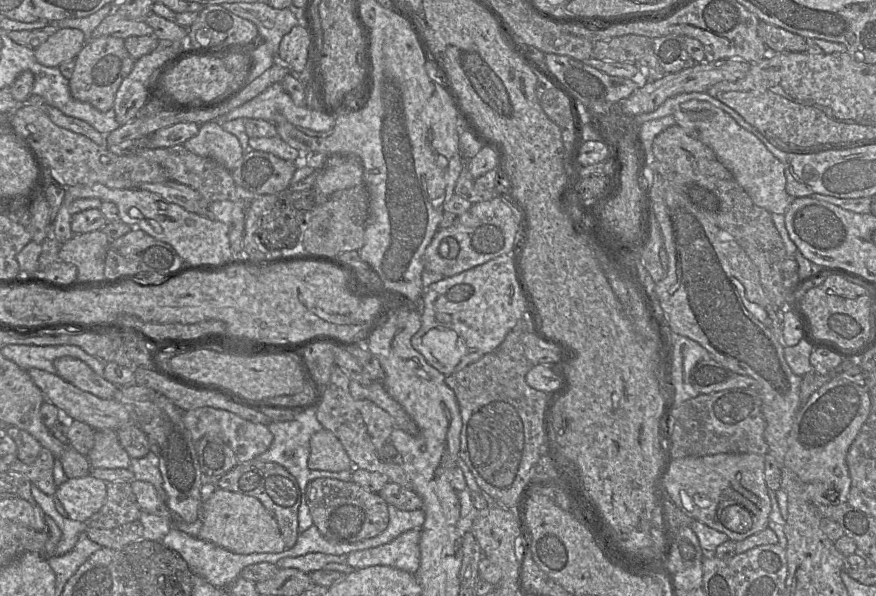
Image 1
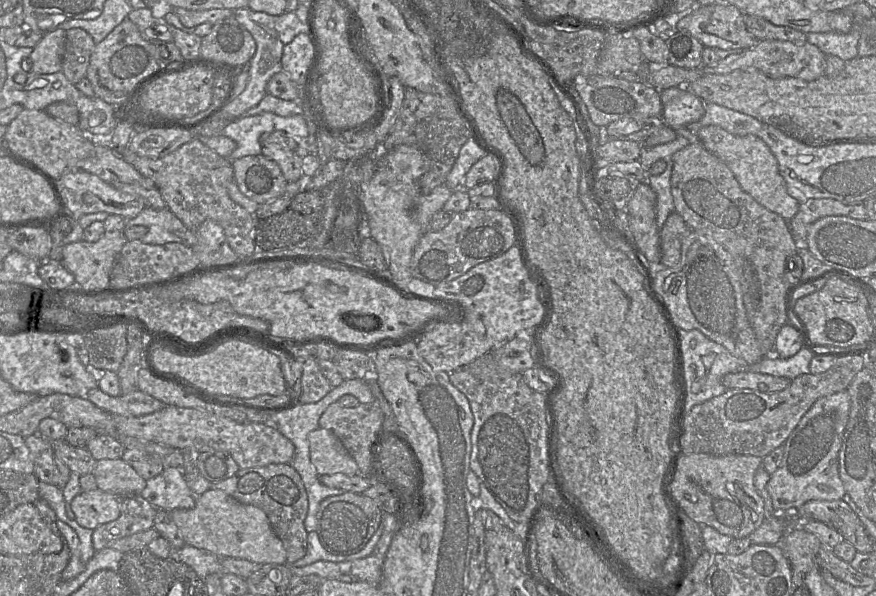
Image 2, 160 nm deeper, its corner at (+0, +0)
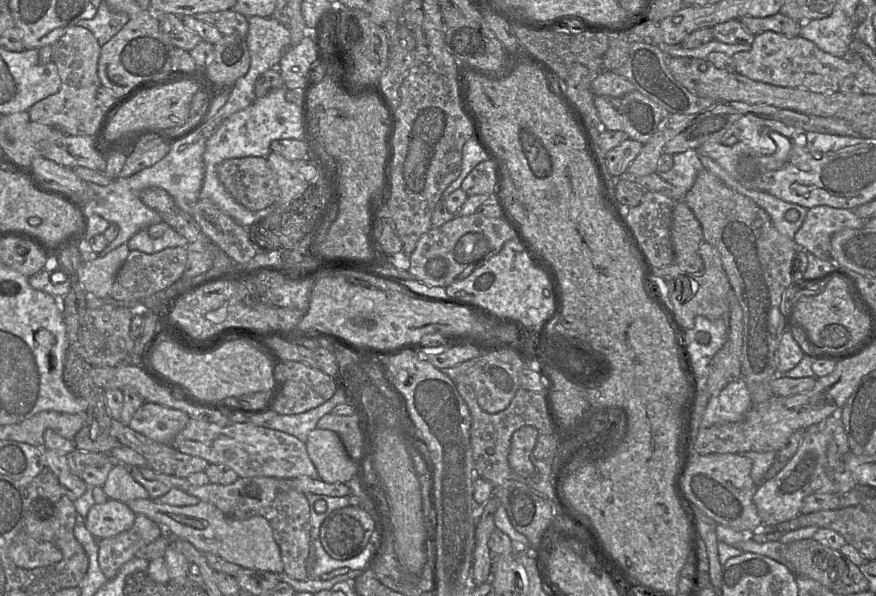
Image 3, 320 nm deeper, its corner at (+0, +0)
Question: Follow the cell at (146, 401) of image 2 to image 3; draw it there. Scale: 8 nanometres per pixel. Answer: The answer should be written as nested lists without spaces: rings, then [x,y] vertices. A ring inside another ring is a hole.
[[[145,402],[134,414],[128,427],[155,442],[171,446],[189,420],[190,417],[180,410]]]

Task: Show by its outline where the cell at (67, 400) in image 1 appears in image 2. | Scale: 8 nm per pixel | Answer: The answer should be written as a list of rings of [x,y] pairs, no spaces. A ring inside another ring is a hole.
[[[165,406],[161,410],[143,416],[112,416],[119,434],[181,450],[191,450],[193,453],[222,450],[232,456],[240,469],[263,467],[269,464],[289,464],[295,453],[295,447],[289,439],[264,423],[240,424],[199,409]]]

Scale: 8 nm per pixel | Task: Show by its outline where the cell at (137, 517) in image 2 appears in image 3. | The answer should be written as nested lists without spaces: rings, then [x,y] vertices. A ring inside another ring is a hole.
[[[136,515],[133,526],[116,536],[98,540],[98,564],[107,580],[116,577],[120,568],[136,553],[165,531],[144,515]]]

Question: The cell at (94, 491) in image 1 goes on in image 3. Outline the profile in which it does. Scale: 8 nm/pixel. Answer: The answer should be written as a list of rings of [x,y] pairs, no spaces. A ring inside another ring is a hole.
[[[108,499],[105,503],[94,504],[83,524],[97,540],[100,540],[129,530],[135,517],[136,514],[126,503]]]

